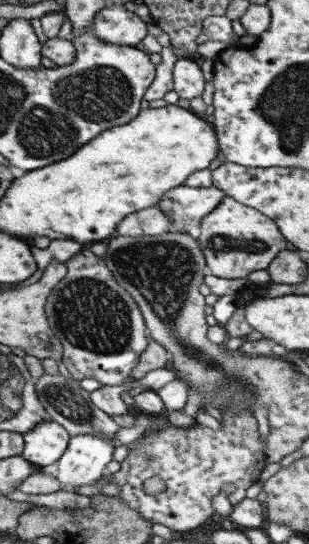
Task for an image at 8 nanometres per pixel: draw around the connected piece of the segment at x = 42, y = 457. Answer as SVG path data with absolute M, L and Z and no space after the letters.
M42 419L23 435L23 450L19 455L37 470L50 470L64 453L69 434L57 422Z

